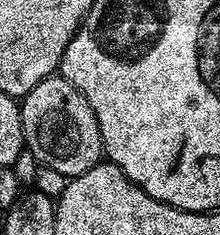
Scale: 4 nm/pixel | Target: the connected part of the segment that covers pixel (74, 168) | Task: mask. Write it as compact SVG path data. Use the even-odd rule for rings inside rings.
M58 76L41 80L37 88L23 95L19 111L26 153L32 154L38 165L53 168L53 172L61 172L70 180L89 172L104 157L97 116L93 116L89 100L69 80Z

